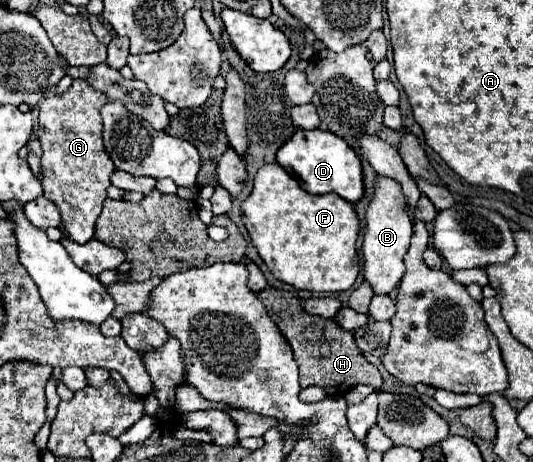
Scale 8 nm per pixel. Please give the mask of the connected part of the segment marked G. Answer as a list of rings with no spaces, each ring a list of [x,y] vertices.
[[[74,80],[64,94],[50,96],[40,104],[38,140],[44,150],[44,196],[60,208],[62,226],[78,244],[92,240],[94,222],[102,212],[106,188],[110,186],[110,174],[114,172],[114,164],[102,146],[100,108],[104,104],[106,96],[84,80]]]

